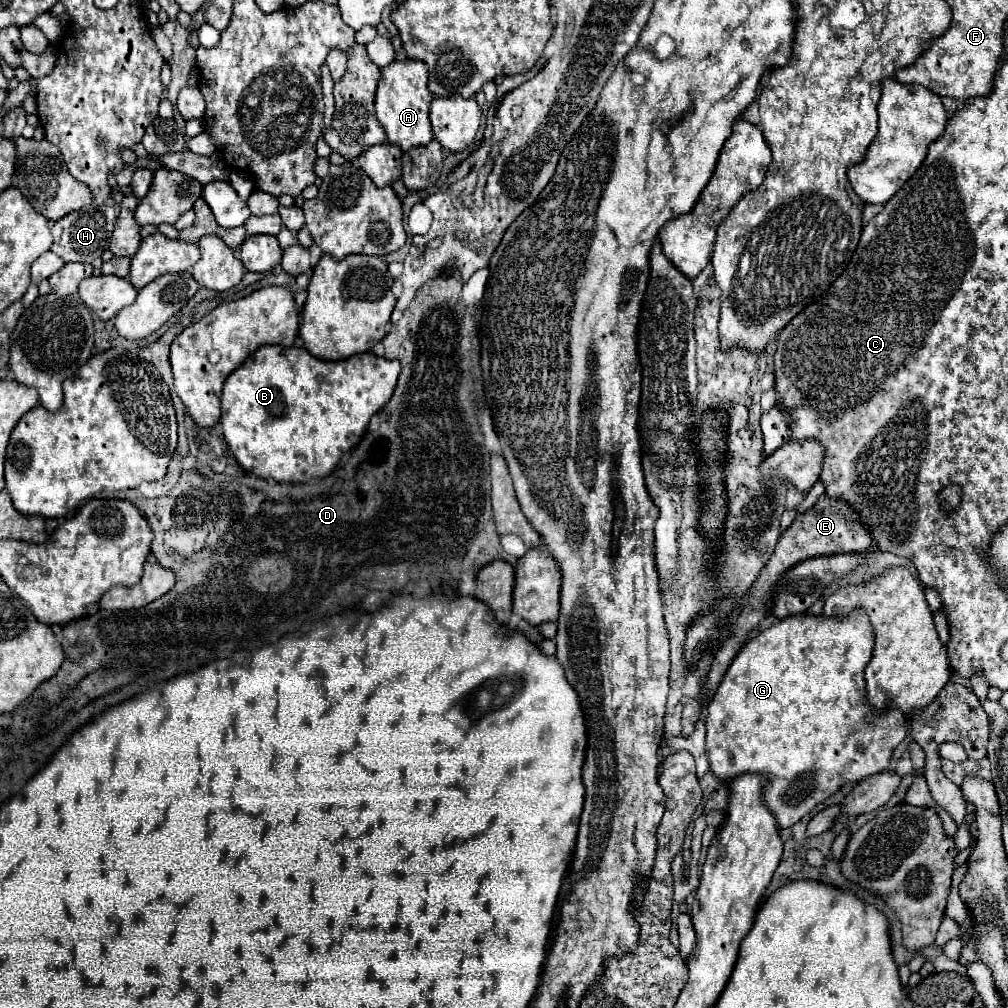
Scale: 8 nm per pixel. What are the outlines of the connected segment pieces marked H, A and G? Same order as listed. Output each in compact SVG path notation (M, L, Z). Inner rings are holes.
M109 198L109 202L105 206L87 206L85 210L77 210L77 212L57 220L51 228L51 232L53 232L51 252L61 256L65 262L93 262L109 246L109 236L115 228L117 216L119 216L119 206L113 204L113 200Z
M395 60L381 70L381 80L375 96L377 120L385 128L387 140L407 152L413 146L425 146L433 140L429 122L429 104L433 94L427 88L427 66L421 60Z
M853 610L843 620L825 618L823 614L783 618L761 630L739 650L707 706L711 770L723 784L743 772L765 774L769 786L763 798L781 828L791 828L843 784L859 784L867 776L887 770L893 750L907 734L907 718L893 706L873 718L863 678L863 670L873 656L873 638L873 626L865 610Z

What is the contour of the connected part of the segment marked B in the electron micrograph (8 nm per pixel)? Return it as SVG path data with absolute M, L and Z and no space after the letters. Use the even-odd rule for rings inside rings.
M261 346L225 380L221 398L223 438L243 470L259 478L273 478L277 482L325 478L333 472L341 456L363 438L369 418L391 398L399 370L397 360L385 360L369 352L341 362L325 362L313 358L305 348Z

